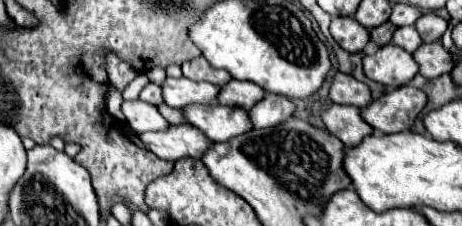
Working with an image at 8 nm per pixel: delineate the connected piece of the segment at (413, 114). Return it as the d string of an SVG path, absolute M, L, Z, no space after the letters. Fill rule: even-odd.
M401 86L381 96L379 100L373 100L371 106L361 110L361 116L375 130L383 134L393 134L399 130L409 130L425 104L427 96L423 94L423 90Z

